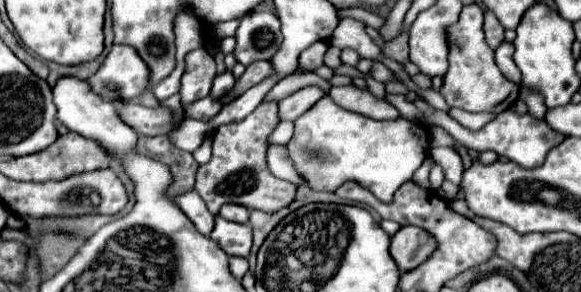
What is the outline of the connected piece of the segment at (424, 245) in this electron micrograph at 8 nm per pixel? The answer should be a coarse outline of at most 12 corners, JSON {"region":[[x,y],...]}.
{"region":[[418,226],[392,236],[390,254],[402,272],[414,270],[438,248]]}

